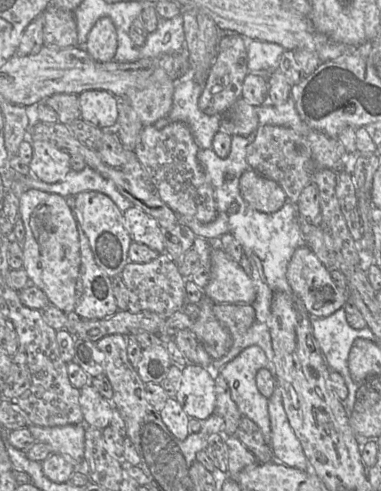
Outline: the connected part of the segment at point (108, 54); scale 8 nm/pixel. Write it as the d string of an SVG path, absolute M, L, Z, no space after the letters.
M109 17L100 18L90 30L83 48L96 61L114 60L118 47L116 28Z

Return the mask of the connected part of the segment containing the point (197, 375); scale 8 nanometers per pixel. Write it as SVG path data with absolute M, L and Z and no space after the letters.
M194 363L182 367L181 386L174 398L190 418L204 421L215 414L215 373Z

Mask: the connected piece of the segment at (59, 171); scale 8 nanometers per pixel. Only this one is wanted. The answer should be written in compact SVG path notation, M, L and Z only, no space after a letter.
M31 140L33 148L30 170L36 179L54 184L65 178L71 171L71 156L49 142Z

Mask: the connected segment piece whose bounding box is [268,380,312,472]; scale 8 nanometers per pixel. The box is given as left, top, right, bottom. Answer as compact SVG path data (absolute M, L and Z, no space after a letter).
M277 380L273 394L268 398L271 447L276 461L289 467L312 472L303 447L288 421Z

